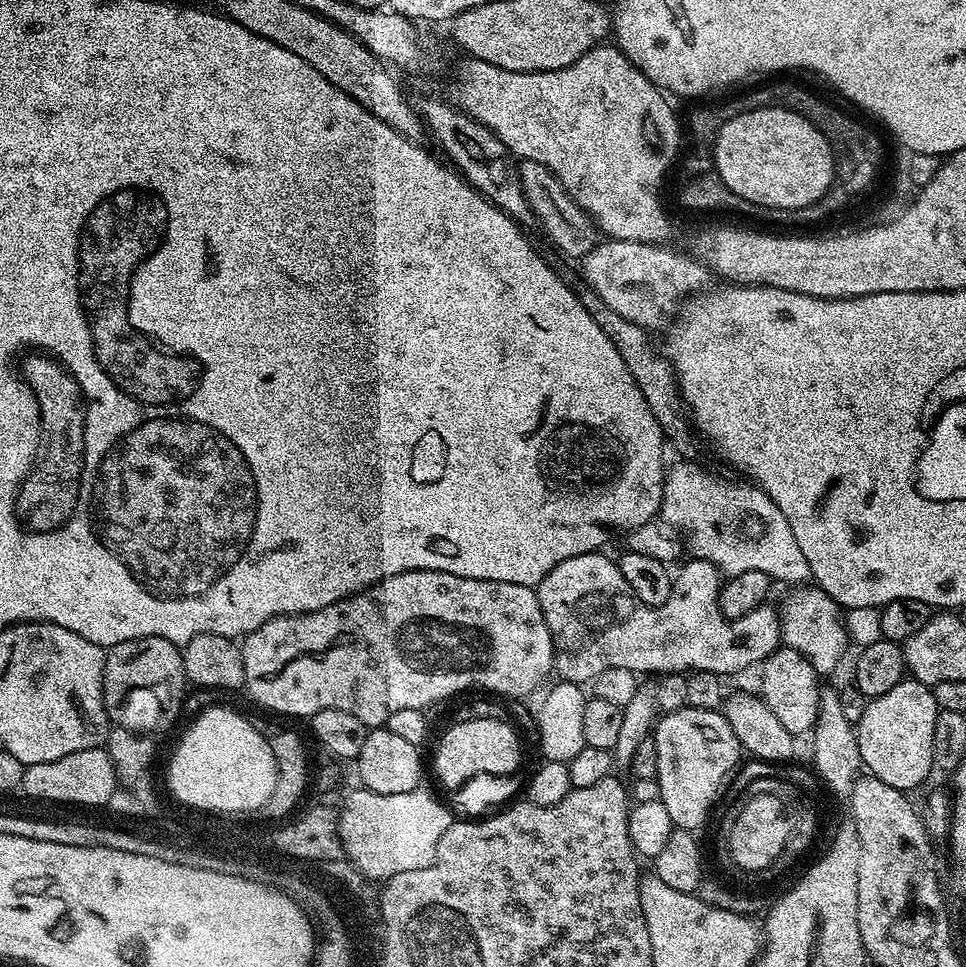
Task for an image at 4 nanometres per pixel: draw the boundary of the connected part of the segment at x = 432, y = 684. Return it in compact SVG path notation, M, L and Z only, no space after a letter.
M406 570L402 574L379 580L377 584L371 584L353 596L347 596L346 599L334 602L317 612L303 612L297 616L274 616L262 626L258 626L258 630L243 637L240 653L244 663L243 687L248 688L249 694L261 704L261 709L281 717L304 718L311 718L318 710L346 710L346 714L354 714L354 718L358 718L358 722L362 722L369 730L387 725L390 714L396 713L397 710L428 710L431 709L431 704L436 704L455 692L464 692L467 688L485 688L488 691L485 693L495 694L497 697L528 696L536 691L539 693L549 683L548 675L553 675L556 666L555 642L552 640L550 627L543 618L535 588L518 586L514 582L462 578L458 574L442 570Z

